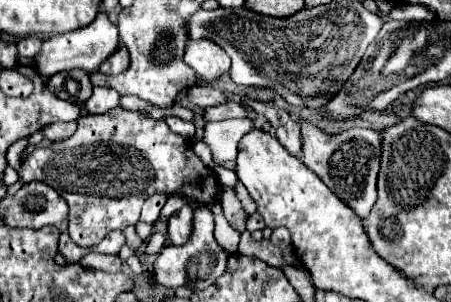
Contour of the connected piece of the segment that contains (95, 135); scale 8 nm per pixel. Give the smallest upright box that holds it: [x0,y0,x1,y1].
[18,107,216,249]

